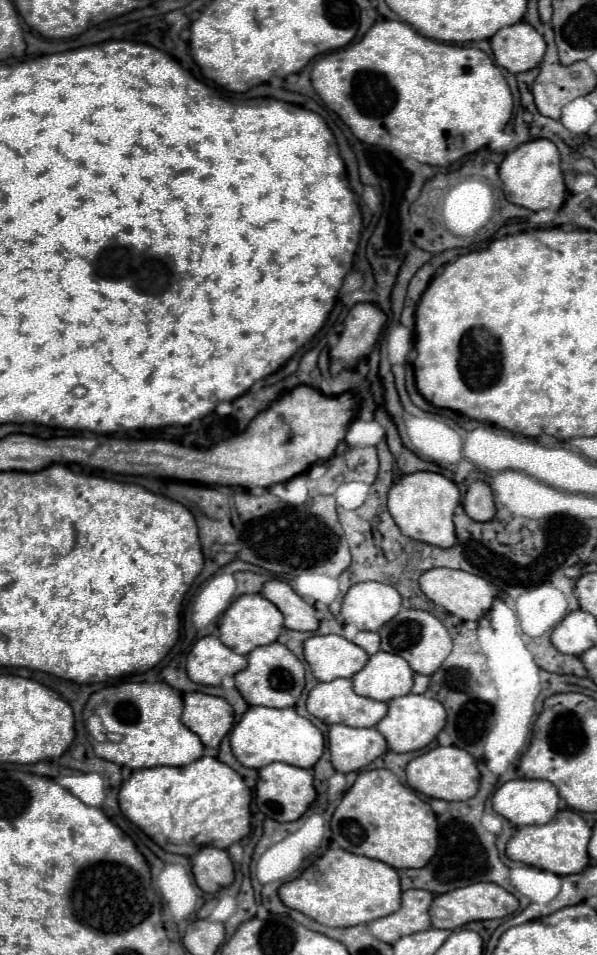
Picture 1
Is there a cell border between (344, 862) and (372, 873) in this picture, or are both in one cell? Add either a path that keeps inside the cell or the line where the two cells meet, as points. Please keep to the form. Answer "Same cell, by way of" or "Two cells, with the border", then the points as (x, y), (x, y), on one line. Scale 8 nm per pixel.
Same cell, by way of (367, 867)

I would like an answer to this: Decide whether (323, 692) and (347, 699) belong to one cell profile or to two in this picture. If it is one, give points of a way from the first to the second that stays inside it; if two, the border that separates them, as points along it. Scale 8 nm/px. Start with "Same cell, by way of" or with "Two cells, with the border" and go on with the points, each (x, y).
Same cell, by way of (335, 699)

